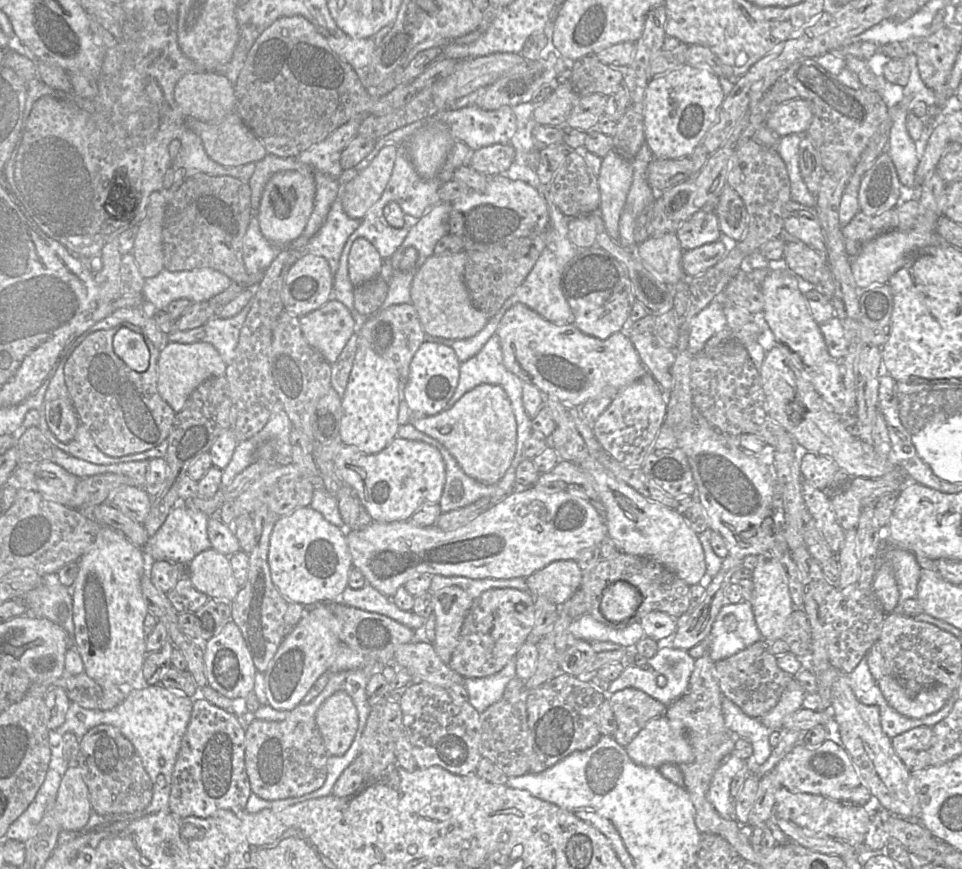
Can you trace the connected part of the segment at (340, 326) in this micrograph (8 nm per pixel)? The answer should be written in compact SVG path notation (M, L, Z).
M335 299L300 317L300 326L307 342L330 364L337 360L355 333L355 320L351 312Z

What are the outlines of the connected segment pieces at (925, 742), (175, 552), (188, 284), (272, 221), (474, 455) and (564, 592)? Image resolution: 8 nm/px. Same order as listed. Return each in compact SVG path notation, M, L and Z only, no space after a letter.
M930 726L910 729L891 739L892 746L910 772L930 766L933 731Z
M183 503L177 504L168 514L162 526L149 538L142 547L144 556L149 560L147 573L151 563L156 560L166 560L175 564L187 564L200 552L210 549L211 543L207 534L209 515Z
M211 268L178 272L163 269L158 275L145 279L142 294L149 308L165 310L171 302L179 299L187 299L192 303L208 301L213 296L225 291L232 282L222 272Z
M290 171L275 174L266 185L258 208L258 221L264 237L276 247L287 247L299 238L313 212L315 194L313 175Z
M480 384L465 393L456 403L436 415L413 415L410 423L419 431L439 441L469 477L485 484L498 482L510 467L517 446L517 423L510 399L499 385Z
M558 560L528 576L529 592L543 596L556 605L562 605L579 588L582 571L575 560Z

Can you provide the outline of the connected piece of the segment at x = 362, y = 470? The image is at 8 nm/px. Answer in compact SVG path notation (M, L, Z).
M396 437L376 454L366 454L343 444L332 461L338 476L356 491L362 506L376 522L390 523L410 520L411 516L424 505L439 503L445 484L445 462L440 451L422 441Z

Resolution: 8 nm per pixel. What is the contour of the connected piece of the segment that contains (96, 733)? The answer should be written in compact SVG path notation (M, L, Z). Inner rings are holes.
M114 726L91 728L80 740L79 765L89 791L92 811L99 815L143 811L152 800L152 783L131 742Z

